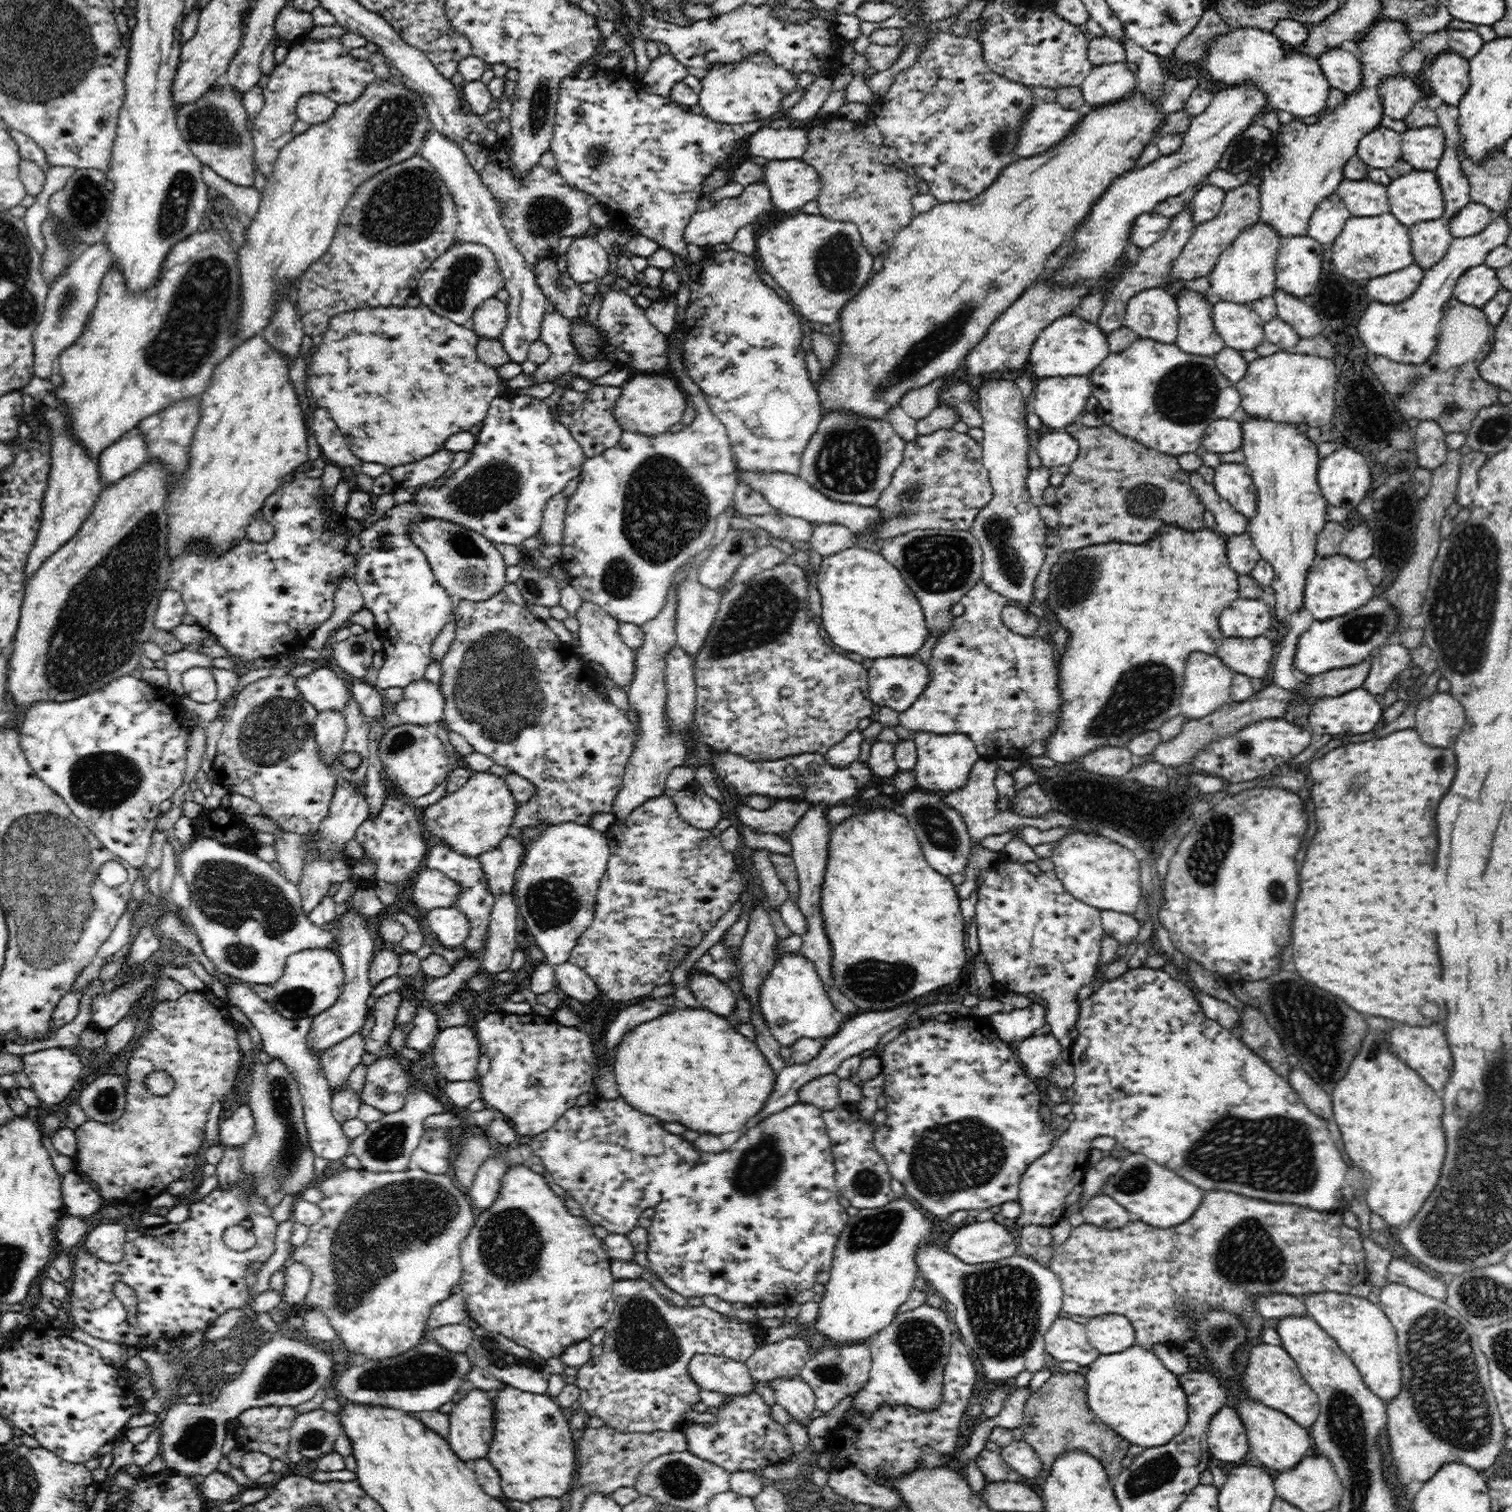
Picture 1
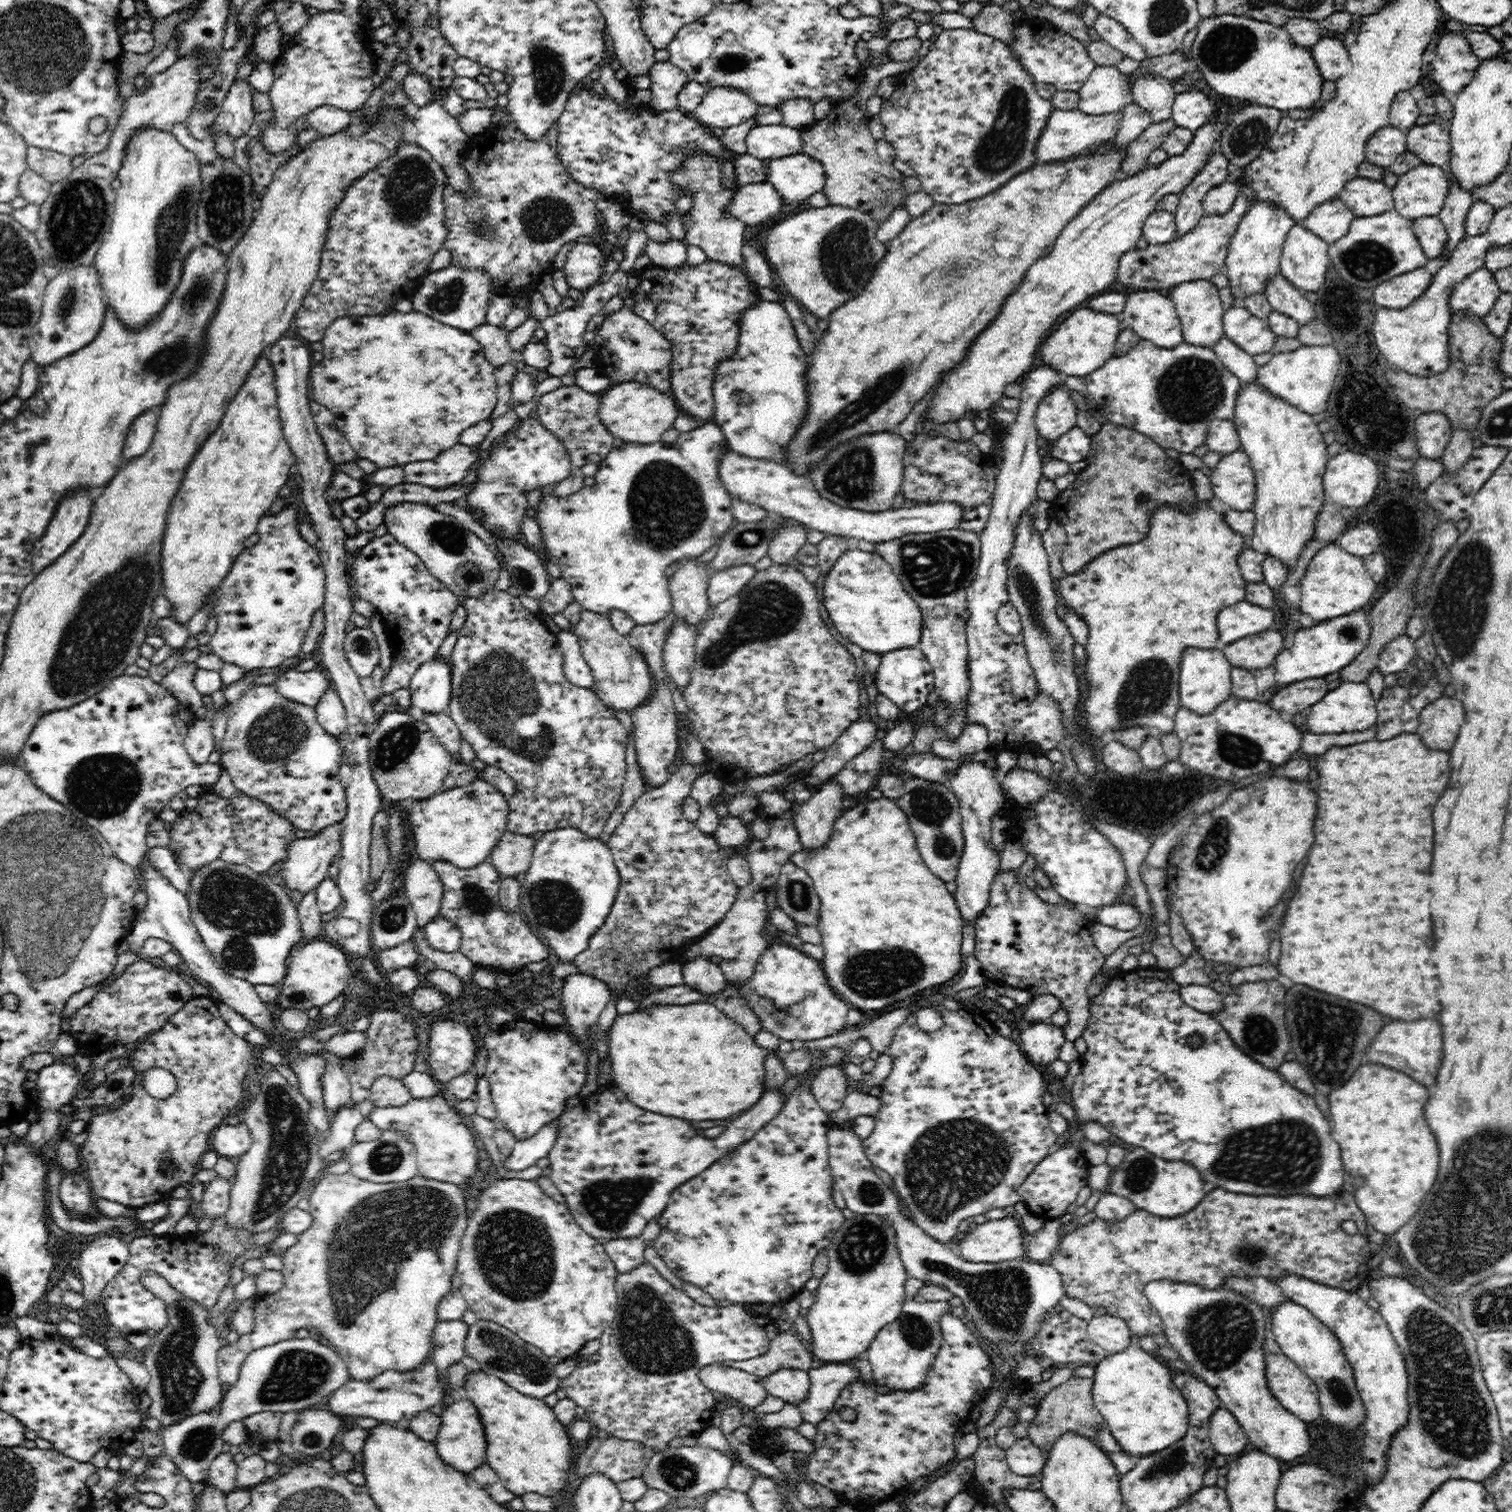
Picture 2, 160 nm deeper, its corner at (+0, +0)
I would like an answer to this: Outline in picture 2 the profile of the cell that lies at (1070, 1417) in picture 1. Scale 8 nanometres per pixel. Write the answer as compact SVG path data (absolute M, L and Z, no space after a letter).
M1073 1377L1067 1382L1053 1388L1044 1398L1039 1402L1037 1408L1037 1415L1034 1419L1029 1421L1027 1437L1032 1442L1040 1447L1040 1450L1047 1454L1049 1450L1054 1447L1056 1439L1065 1432L1074 1431L1080 1436L1084 1436L1091 1441L1094 1441L1096 1446L1100 1447L1100 1443L1096 1442L1098 1428L1104 1426L1104 1417L1100 1411L1096 1410L1094 1399L1092 1399L1093 1378Z

